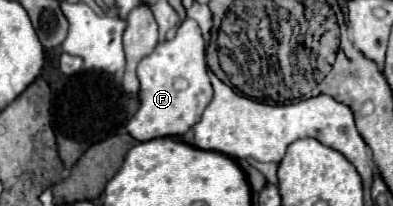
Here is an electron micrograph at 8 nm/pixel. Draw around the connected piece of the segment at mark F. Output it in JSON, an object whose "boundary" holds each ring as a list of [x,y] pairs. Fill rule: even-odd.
{"boundary":[[[185,19],[177,29],[177,37],[159,43],[151,55],[143,57],[137,65],[139,77],[139,109],[127,123],[127,131],[137,141],[149,141],[155,137],[181,137],[209,105],[213,87],[209,83],[205,65],[205,41],[197,21]]]}

